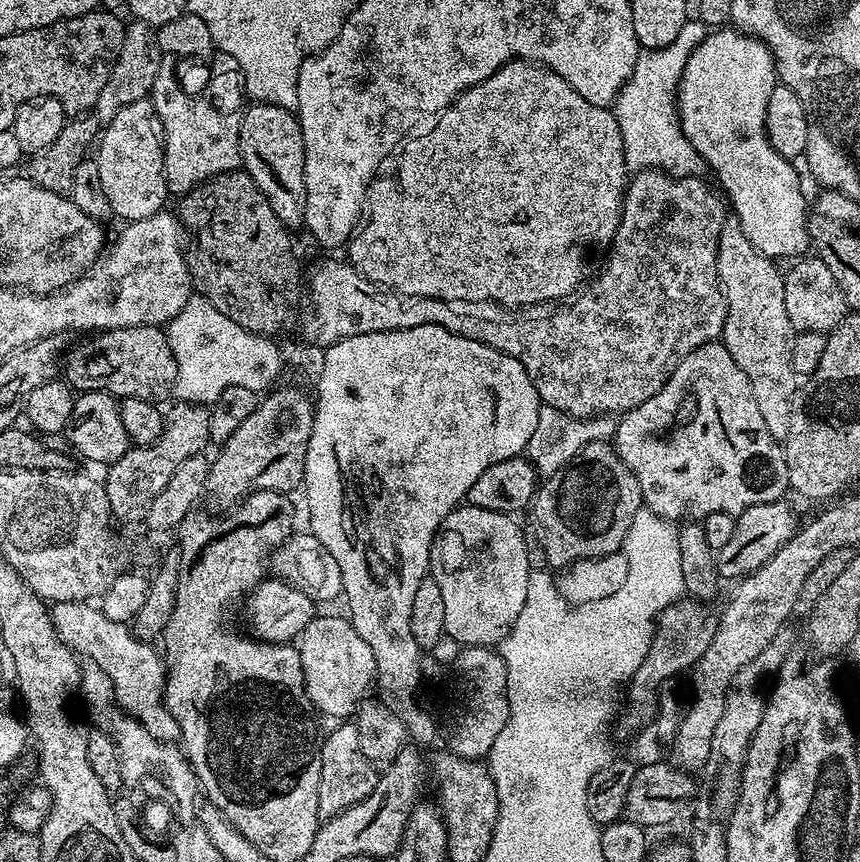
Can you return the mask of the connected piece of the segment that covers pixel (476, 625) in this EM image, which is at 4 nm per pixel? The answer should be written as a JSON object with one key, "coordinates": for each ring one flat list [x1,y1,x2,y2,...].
{"coordinates":[[465,503,456,508,438,526,430,550,430,579,438,582,442,602,446,606,444,635,454,638,461,646,496,646,512,629,512,623,522,614,528,585,528,544,524,532,515,524,511,515,494,510,482,510]]}

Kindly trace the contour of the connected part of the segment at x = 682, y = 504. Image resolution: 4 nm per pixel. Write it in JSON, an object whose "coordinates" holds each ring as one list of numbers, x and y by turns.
{"coordinates":[[722,342,704,344,682,358,654,398,646,398,646,402,623,413,616,426,614,447,637,479,647,511,669,522,703,518,715,512,739,514,750,506,783,500,790,492,781,441,766,430,750,382]]}

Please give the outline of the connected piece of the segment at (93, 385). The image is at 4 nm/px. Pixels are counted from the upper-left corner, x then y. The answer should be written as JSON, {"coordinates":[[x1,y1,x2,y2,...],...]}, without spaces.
{"coordinates":[[143,324,133,328,109,328,107,332,97,332,85,344,76,344,67,349,62,360,62,376,77,393,109,392,117,398,142,398,155,401,156,396,164,396,173,391,176,383,176,360,171,352,165,329,160,326]]}

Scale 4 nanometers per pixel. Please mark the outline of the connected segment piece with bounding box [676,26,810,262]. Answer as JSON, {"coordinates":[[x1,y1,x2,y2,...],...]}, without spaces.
{"coordinates":[[721,26,709,31,708,37,701,44,696,45,696,49,690,54,690,58,684,67,684,72,680,76,680,85,676,87,676,110,680,117,682,134,688,139,690,146,694,146,694,150,698,150,698,154,704,159,705,165,710,169,710,172,712,168,717,182,724,187,725,193,723,192,723,195,726,197,731,211,738,218,738,222,742,226,746,238,750,238,750,242,762,255,770,256,777,262,783,262,787,256,796,258,801,254,807,253,810,248,810,241,806,227,804,188,800,185,800,176,796,173,795,166,792,165,795,163,789,157,778,154,778,150,774,150,774,146,770,146,770,142,768,141,768,131,766,130,766,102,770,102,770,94,776,89,777,83,776,63,774,62,770,49,761,40,757,40,754,36,749,36,747,32,741,32,732,26]]}

